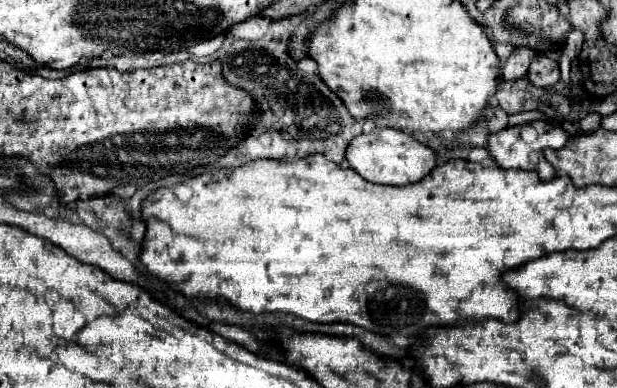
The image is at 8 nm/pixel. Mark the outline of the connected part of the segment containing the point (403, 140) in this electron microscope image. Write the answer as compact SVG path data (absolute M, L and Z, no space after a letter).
M375 127L369 135L355 137L347 147L345 161L363 179L379 185L407 185L419 181L435 167L435 155L427 145L419 143L403 131L387 127Z

